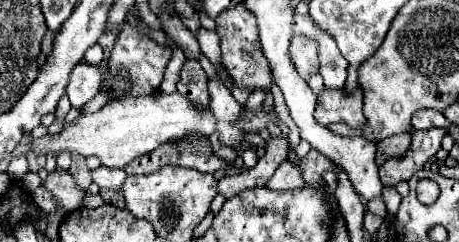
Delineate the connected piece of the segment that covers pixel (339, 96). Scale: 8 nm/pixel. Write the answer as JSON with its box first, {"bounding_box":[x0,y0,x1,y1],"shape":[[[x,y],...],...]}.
{"bounding_box":[314,87,366,129],"shape":[[[360,87],[354,91],[354,95],[348,95],[344,89],[324,89],[318,95],[314,119],[322,127],[332,123],[346,123],[352,129],[364,129],[366,121],[362,115],[362,105],[364,93]]]}

